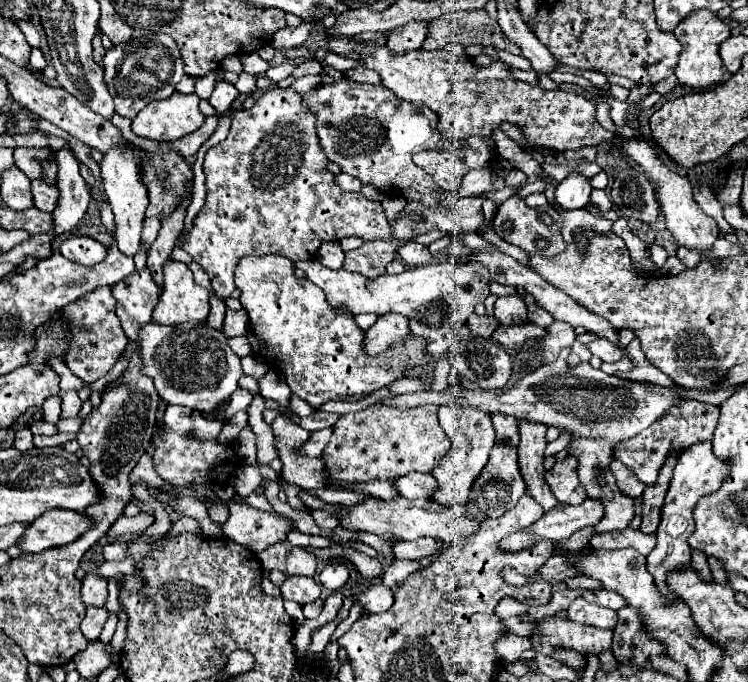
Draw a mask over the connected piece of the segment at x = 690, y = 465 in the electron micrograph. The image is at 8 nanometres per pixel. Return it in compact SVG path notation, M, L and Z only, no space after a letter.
M697 442L689 446L689 450L681 452L677 466L673 470L673 478L669 484L669 492L667 492L663 510L661 510L661 524L657 528L657 546L647 556L647 568L653 574L657 586L663 590L663 594L669 592L665 584L665 574L669 570L689 566L691 562L691 548L687 544L687 538L695 530L693 506L697 504L701 496L717 492L721 488L721 482L725 480L725 474L729 474L729 466L725 468L725 462L721 462L721 458L715 458L711 450L711 442Z

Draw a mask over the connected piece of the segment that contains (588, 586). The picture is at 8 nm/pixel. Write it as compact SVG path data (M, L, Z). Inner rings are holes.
M585 576L567 578L565 584L567 584L567 588L579 588L579 590L597 590L597 588L601 588L601 582L595 582L595 580L585 578Z

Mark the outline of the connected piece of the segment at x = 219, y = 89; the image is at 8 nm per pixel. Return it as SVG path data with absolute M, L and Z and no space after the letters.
M221 80L221 82L215 86L215 90L213 90L213 94L211 94L209 102L215 106L217 116L219 116L219 114L223 114L223 112L231 106L231 102L233 102L237 96L239 96L237 88L235 88L231 82Z

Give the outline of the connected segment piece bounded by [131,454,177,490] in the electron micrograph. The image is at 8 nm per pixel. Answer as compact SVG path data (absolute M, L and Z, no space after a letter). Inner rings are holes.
M143 454L137 462L137 466L133 468L133 474L131 474L131 484L135 482L143 482L147 486L153 486L153 488L161 488L161 490L167 490L167 488L177 488L173 486L171 482L163 482L161 476L157 476L155 472L155 466L153 466L153 460L149 454Z

